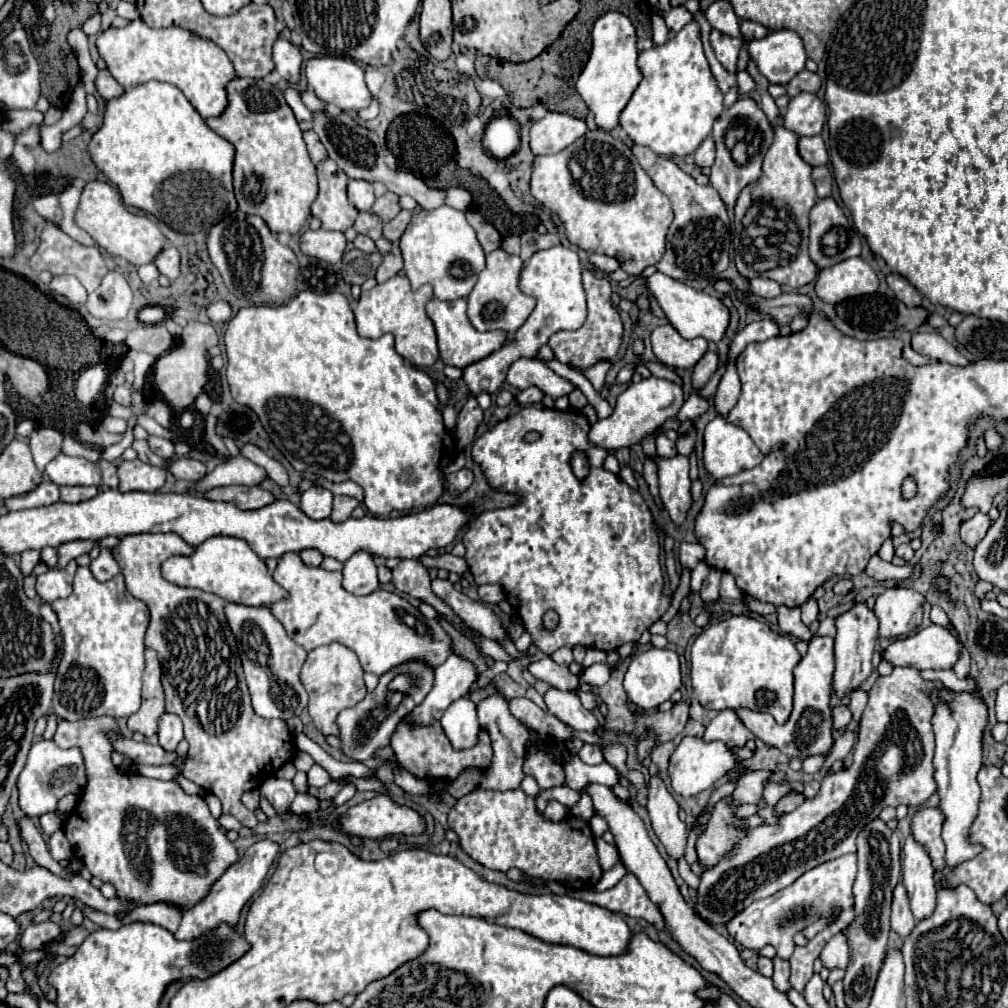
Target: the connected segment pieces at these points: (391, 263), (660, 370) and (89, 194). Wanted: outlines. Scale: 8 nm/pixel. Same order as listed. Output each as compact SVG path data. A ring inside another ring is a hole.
M387 253L383 257L383 263L377 267L377 273L375 273L377 283L385 283L389 277L397 275L401 271L401 267L403 267L403 261L399 257L395 257L393 253Z
M650 361L646 363L647 368L650 370L651 374L657 378L664 378L671 380L675 383L679 383L682 386L682 380L680 377L669 367L663 365L660 362Z
M89 181L81 193L81 203L77 207L75 223L85 229L99 247L115 257L123 257L133 265L145 265L153 261L153 255L165 245L165 237L159 227L145 215L129 213L121 201L121 193L107 181Z

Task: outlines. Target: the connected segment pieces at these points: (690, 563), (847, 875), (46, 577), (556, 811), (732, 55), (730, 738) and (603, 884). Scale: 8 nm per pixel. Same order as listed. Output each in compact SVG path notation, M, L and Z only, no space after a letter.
M683 541L681 543L681 549L679 549L679 559L685 567L693 569L699 561L705 559L705 549L701 547L701 543L687 543Z
M849 853L831 861L825 861L813 869L809 869L805 875L801 875L793 885L777 891L775 895L767 899L759 899L757 903L751 903L747 909L739 911L725 927L729 935L741 943L745 949L759 951L765 945L773 945L777 949L777 957L791 959L795 951L793 937L803 931L807 925L821 917L833 917L835 909L849 909L853 905L853 881L857 873L857 855Z
M71 561L65 569L49 569L47 573L39 575L35 585L37 595L47 603L53 603L55 599L61 597L69 597L75 571L77 571L77 563Z
M551 801L545 809L545 817L549 821L563 821L563 819L567 819L567 807L561 805L559 801Z
M711 31L709 35L711 47L715 51L715 57L719 59L719 63L727 69L727 71L735 71L737 67L737 57L739 57L739 49L743 45L741 39L733 39L729 35L723 35L719 31Z
M723 709L719 715L707 725L707 731L703 735L705 741L719 739L727 747L743 747L749 739L755 739L755 735L745 727L745 723L739 719L739 715L733 709Z
M621 861L613 867L613 869L609 869L609 871L605 871L603 873L603 877L599 879L599 883L593 887L593 891L607 891L607 889L611 889L611 887L615 887L619 881L621 881L621 877L627 873L627 869L621 865Z

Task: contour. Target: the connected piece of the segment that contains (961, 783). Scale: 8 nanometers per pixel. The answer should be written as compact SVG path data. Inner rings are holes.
M981 687L975 691L953 691L953 689L933 689L929 697L935 705L931 719L935 733L935 783L939 793L939 809L945 817L943 821L943 841L945 841L945 867L943 873L951 873L963 861L977 857L983 851L981 843L971 843L969 829L979 815L981 789L977 783L977 773L983 767L983 733L987 729L987 703L983 701Z

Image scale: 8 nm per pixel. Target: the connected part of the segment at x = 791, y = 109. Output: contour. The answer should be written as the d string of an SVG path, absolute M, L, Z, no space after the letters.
M799 93L789 101L783 125L789 131L797 133L799 137L805 137L805 135L819 135L825 119L827 119L825 103L813 93Z

